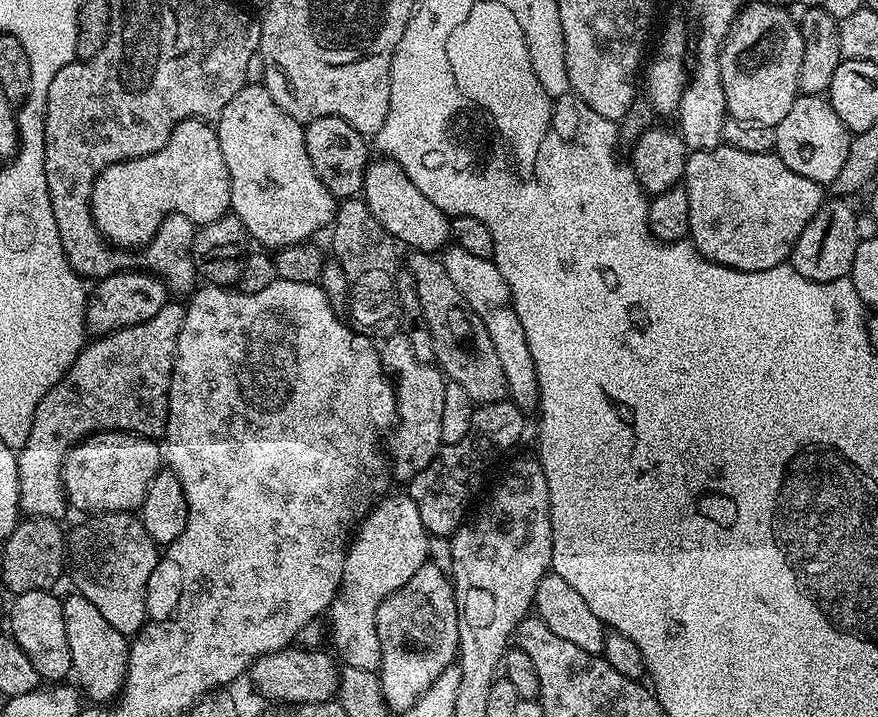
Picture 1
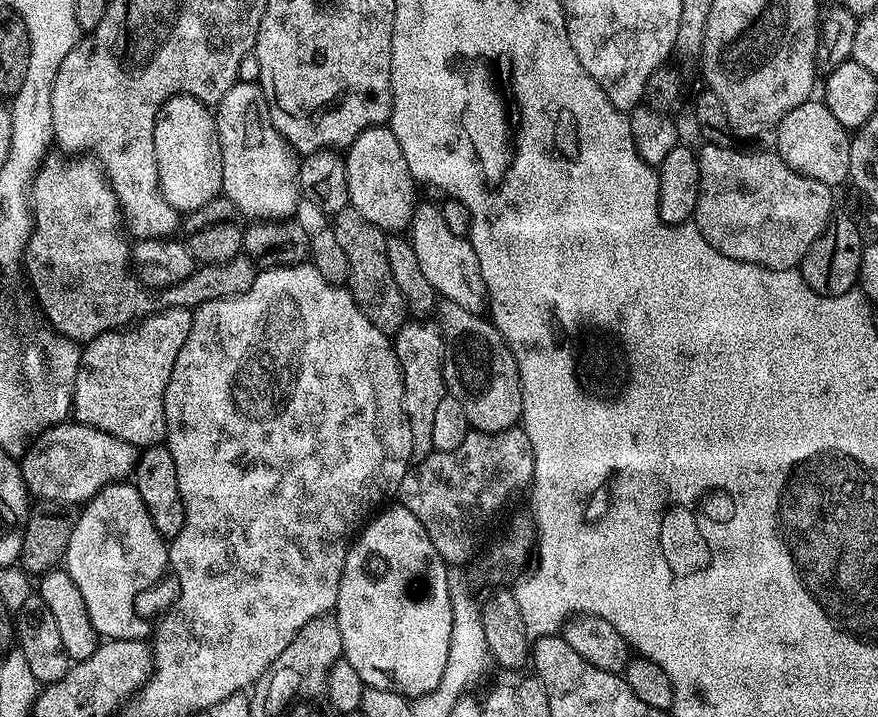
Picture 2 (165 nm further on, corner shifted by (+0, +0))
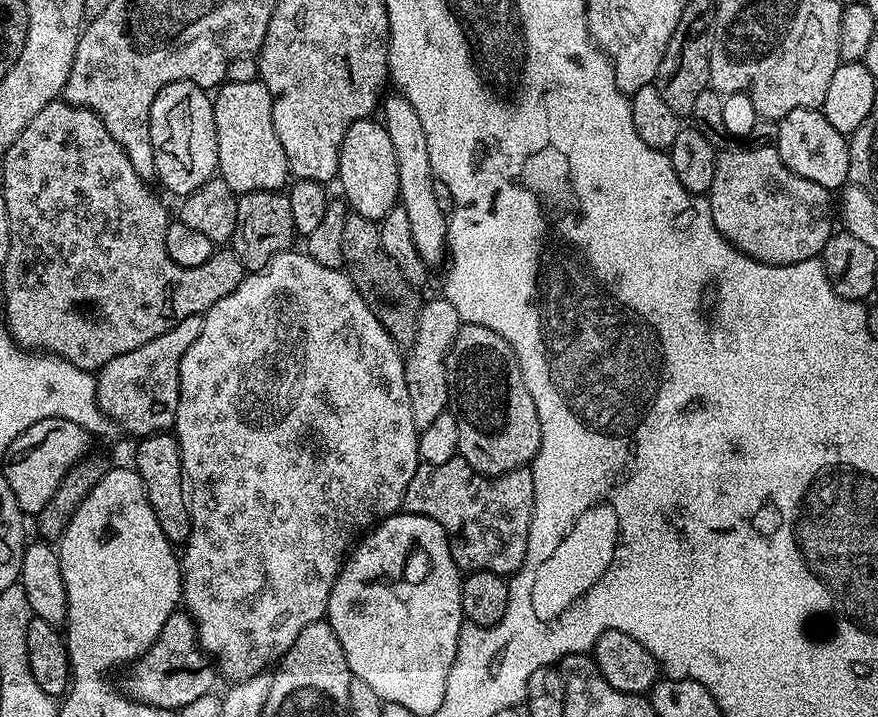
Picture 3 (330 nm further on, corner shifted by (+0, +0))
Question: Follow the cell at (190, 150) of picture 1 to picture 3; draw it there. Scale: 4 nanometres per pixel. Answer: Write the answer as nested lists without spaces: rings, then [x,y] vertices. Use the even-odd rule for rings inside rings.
[[[189,80],[170,82],[150,106],[150,142],[156,176],[176,198],[189,196],[218,172],[218,142],[212,109],[213,97]]]

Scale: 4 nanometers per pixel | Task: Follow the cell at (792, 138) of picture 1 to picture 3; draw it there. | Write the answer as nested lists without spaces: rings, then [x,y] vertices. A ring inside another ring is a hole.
[[[814,108],[790,110],[778,122],[778,142],[776,153],[782,162],[794,174],[802,178],[810,178],[810,182],[818,182],[818,186],[829,190],[840,190],[849,183],[850,150],[849,137],[843,132],[834,130],[830,122],[826,122],[823,111]]]

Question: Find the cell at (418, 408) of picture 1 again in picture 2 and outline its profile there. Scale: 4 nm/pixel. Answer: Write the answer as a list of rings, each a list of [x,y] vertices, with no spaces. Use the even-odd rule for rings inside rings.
[[[412,318],[394,333],[396,358],[400,361],[400,373],[404,379],[402,402],[406,410],[406,418],[410,422],[412,435],[412,458],[419,462],[425,460],[432,451],[434,438],[434,414],[437,413],[438,402],[446,394],[444,386],[444,339],[440,333],[439,323],[425,322],[420,318]]]

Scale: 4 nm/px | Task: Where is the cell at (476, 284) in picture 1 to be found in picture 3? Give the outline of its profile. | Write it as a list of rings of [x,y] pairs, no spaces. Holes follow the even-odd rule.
[[[385,95],[382,100],[382,123],[390,134],[390,142],[394,142],[394,158],[398,158],[398,186],[400,187],[399,203],[410,218],[410,226],[414,233],[414,246],[418,246],[418,254],[430,265],[436,266],[440,259],[445,259],[448,246],[448,217],[438,207],[434,198],[434,177],[430,166],[430,146],[426,142],[426,130],[422,130],[422,122],[414,106],[402,95]]]

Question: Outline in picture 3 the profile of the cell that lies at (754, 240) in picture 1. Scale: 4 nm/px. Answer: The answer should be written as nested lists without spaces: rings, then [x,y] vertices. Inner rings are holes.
[[[729,147],[716,157],[714,182],[706,193],[710,214],[716,229],[723,234],[739,252],[761,260],[763,264],[797,264],[803,260],[817,259],[823,253],[826,242],[832,237],[834,225],[834,200],[829,189],[794,174],[782,162],[775,148]]]

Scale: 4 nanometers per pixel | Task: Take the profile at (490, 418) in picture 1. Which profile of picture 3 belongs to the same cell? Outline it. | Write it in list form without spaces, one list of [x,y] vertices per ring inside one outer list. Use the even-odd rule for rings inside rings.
[[[462,459],[451,460],[450,462],[442,462],[441,464],[425,464],[421,463],[416,469],[414,478],[410,478],[410,486],[406,486],[406,494],[404,495],[403,511],[413,512],[416,516],[425,516],[434,522],[438,522],[438,526],[442,526],[442,530],[446,530],[448,535],[448,545],[452,551],[452,557],[456,563],[456,567],[461,573],[469,572],[493,572],[505,578],[511,577],[520,571],[522,562],[526,558],[526,546],[528,545],[528,535],[530,534],[530,522],[534,514],[534,478],[532,477],[531,467],[515,468],[513,472],[507,472],[501,476],[484,476],[481,472],[475,472],[466,461]]]

